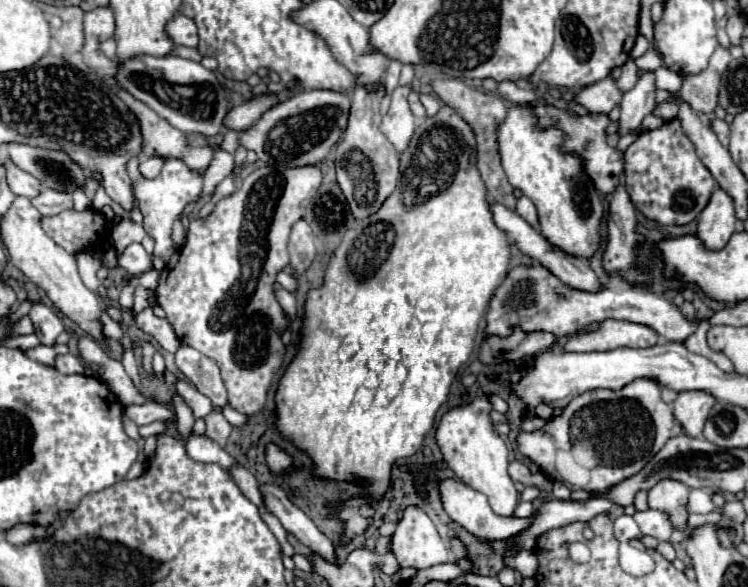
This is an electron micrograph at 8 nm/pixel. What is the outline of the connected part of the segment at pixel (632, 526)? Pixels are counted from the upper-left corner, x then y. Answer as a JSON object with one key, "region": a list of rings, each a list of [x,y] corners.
{"region":[[[625,514],[614,521],[614,534],[623,543],[627,543],[631,539],[641,539],[643,537],[643,533],[641,533],[639,525],[635,523],[635,519]]]}

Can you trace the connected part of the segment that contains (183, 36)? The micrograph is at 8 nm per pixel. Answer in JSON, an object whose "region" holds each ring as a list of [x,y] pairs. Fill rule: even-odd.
{"region":[[[175,15],[169,23],[167,23],[167,37],[171,37],[171,41],[175,41],[177,45],[185,45],[185,47],[197,47],[197,25],[193,19],[185,17],[185,15]]]}

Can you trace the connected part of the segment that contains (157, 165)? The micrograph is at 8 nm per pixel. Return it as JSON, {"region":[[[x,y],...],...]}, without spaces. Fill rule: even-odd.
{"region":[[[145,157],[139,163],[139,173],[143,173],[143,177],[147,177],[147,179],[155,179],[165,163],[167,163],[167,159],[163,159],[163,157]]]}

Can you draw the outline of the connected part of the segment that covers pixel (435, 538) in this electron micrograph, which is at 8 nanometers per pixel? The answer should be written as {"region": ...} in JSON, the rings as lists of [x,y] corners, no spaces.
{"region":[[[419,507],[405,509],[405,515],[391,537],[391,551],[397,557],[399,567],[429,569],[451,561],[449,545]]]}

